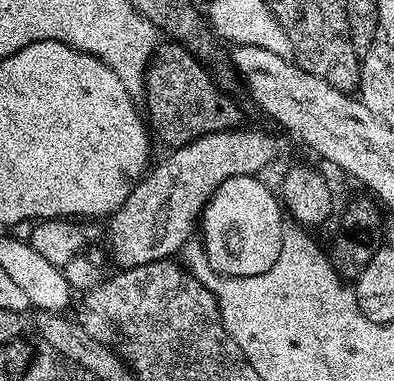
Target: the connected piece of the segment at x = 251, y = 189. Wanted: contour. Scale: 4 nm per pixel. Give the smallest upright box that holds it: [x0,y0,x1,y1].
[204,175,283,281]

